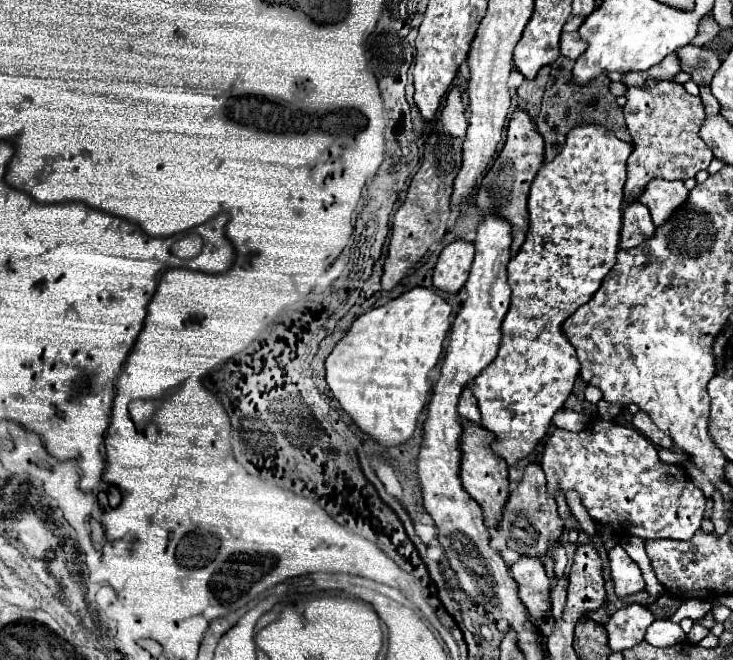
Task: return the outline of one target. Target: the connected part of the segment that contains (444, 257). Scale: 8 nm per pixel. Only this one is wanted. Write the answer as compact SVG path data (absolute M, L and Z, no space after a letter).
M455 239L449 243L433 269L433 285L441 291L457 293L469 275L469 267L473 263L473 243L465 239Z

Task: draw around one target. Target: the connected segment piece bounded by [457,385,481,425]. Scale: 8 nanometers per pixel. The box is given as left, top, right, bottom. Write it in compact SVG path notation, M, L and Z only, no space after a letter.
M467 385L459 397L459 415L467 421L473 421L473 423L479 423L481 425L481 415L479 415L479 409L477 409L477 399L471 391L471 387Z

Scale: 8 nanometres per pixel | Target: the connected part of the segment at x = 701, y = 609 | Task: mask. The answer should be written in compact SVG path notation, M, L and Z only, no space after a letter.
M693 598L684 600L679 609L670 618L674 623L679 624L680 621L688 616L694 622L701 620L709 610L712 609L712 603L706 599Z

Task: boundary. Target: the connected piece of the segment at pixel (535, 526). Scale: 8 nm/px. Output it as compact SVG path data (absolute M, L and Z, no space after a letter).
M529 463L523 469L523 477L519 483L511 485L511 493L507 505L503 509L501 529L507 535L507 547L515 549L519 555L541 557L547 553L547 543L563 533L563 521L557 515L557 503L547 495L545 475L537 463Z

